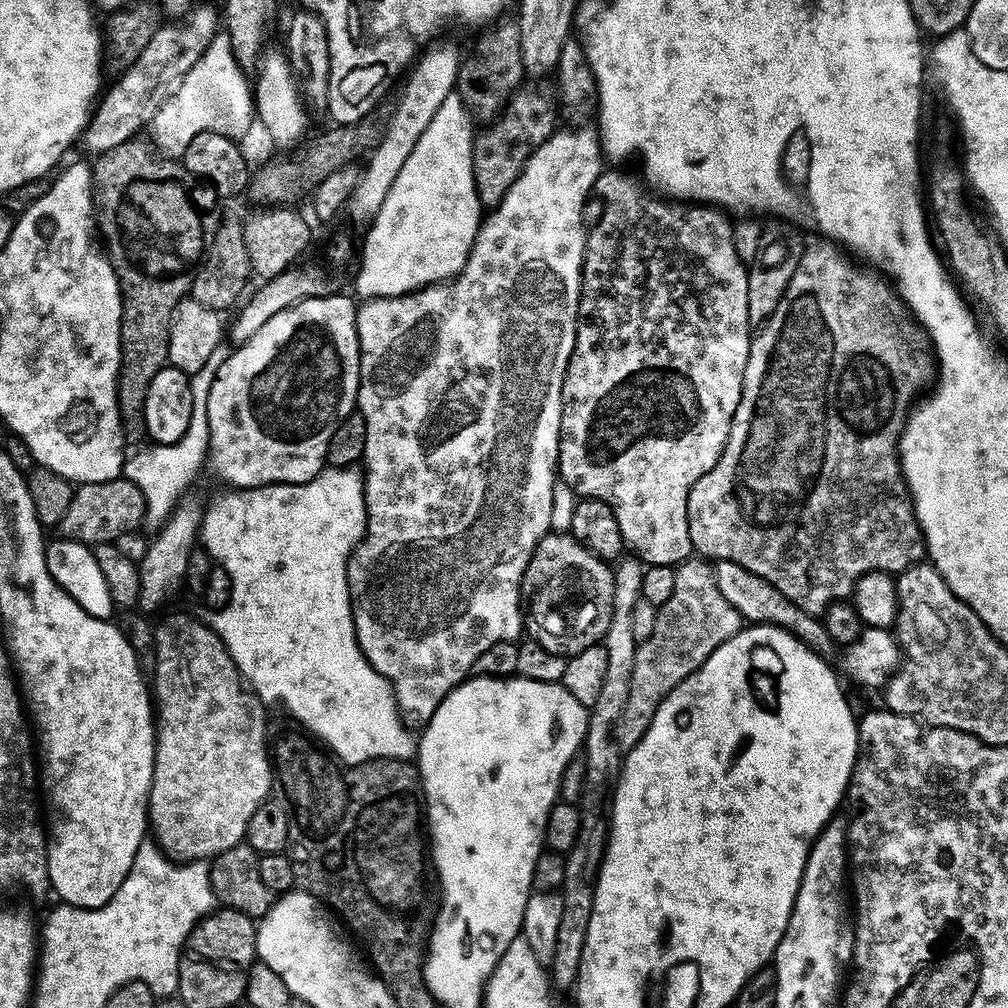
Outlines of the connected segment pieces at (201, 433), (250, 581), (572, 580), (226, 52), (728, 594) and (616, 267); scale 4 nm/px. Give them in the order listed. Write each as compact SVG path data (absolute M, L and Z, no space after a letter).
M221 342L218 346L214 346L214 354L210 354L210 359L207 360L206 366L202 366L202 370L198 370L197 372L191 373L190 379L192 382L192 401L194 402L194 410L190 414L190 426L186 426L186 434L182 434L182 438L178 438L178 442L174 442L173 444L157 444L153 443L151 446L152 448L144 448L141 447L139 450L141 452L136 452L127 457L124 462L124 466L122 469L122 476L123 479L129 480L130 482L134 482L134 486L138 486L138 490L142 490L142 498L146 498L146 510L144 511L144 524L147 525L147 527L152 527L152 530L159 529L160 525L164 523L165 520L167 520L169 514L171 514L172 509L176 507L177 504L181 503L182 497L180 496L183 494L184 491L187 490L188 487L191 486L192 483L196 480L196 475L199 474L200 468L201 472L202 469L205 467L207 458L208 458L208 415L206 414L206 402L208 401L208 395L210 394L210 386L214 382L214 378L216 377L216 371L220 369L222 366L222 362L226 362L226 358L228 357L230 348L227 343Z
M325 467L324 471L319 472L314 478L310 478L310 482L267 484L257 488L224 490L224 493L212 505L207 505L204 508L204 517L200 521L198 533L198 540L203 551L207 552L219 567L226 569L232 579L232 603L229 607L219 609L213 615L216 617L210 620L210 626L220 635L220 641L226 646L232 661L236 663L236 669L240 671L252 691L260 697L265 705L284 704L285 710L298 723L305 724L309 728L307 731L317 741L323 742L327 751L344 766L365 764L371 760L411 761L418 748L414 736L408 733L411 732L409 725L405 724L401 717L400 707L396 705L396 695L392 692L390 682L386 678L382 678L382 674L378 674L378 670L374 670L370 666L370 662L358 646L358 638L354 630L352 599L348 589L348 559L352 551L356 549L356 545L363 540L367 525L363 475L355 467Z
M549 531L532 551L532 557L522 574L520 583L522 624L527 635L536 640L538 646L546 646L550 654L558 654L565 658L601 643L610 626L615 581L613 569L590 550L586 550L586 546L579 544L572 535Z
M217 31L206 46L202 58L194 62L192 69L182 78L178 90L154 114L150 125L151 143L161 156L183 157L186 146L203 132L221 132L223 136L241 138L254 124L254 92L245 69L234 58L232 43L227 31Z
M729 560L715 561L714 571L718 590L722 590L722 598L726 598L726 602L730 602L730 606L734 606L734 610L738 610L745 621L785 628L787 632L797 636L814 654L825 658L832 658L835 652L837 655L838 646L834 638L830 638L830 630L826 630L823 619L820 616L812 616L800 606L794 606L794 602L790 602L780 590L770 586L766 578L758 578L758 574L750 574L750 570L738 566L738 562Z
M604 170L601 171L599 178L596 179L592 187L592 196L602 203L601 214L596 221L590 224L584 241L584 273L580 276L580 305L578 306L578 314L576 315L576 341L574 342L574 350L572 351L572 357L570 358L568 369L566 370L566 378L562 382L560 449L556 455L556 463L558 465L559 479L566 486L572 488L577 497L585 500L601 500L612 507L614 510L614 518L618 518L618 530L622 530L624 543L630 549L631 555L635 557L635 559L643 562L645 565L671 564L673 566L679 566L683 564L685 560L689 559L694 552L692 539L690 538L690 522L688 521L688 499L690 498L690 490L694 486L694 482L698 482L698 478L702 478L702 474L706 474L712 469L714 462L718 462L718 458L722 454L722 450L728 441L730 426L732 425L732 416L736 412L736 407L738 406L740 395L742 394L742 378L746 370L746 362L750 354L750 346L752 345L753 337L748 322L748 268L739 260L738 253L734 248L734 238L732 237L733 221L729 219L721 209L706 204L673 202L671 199L661 198L659 195L649 191L637 177L636 180L632 176L623 176L620 172L608 172L608 170Z

